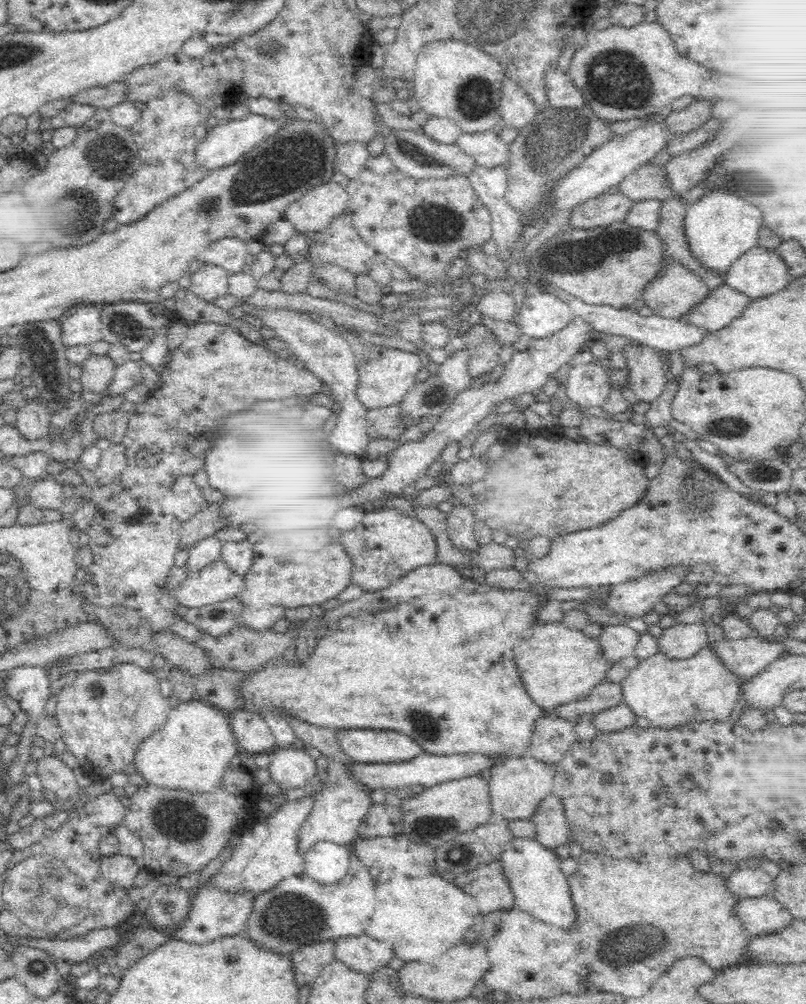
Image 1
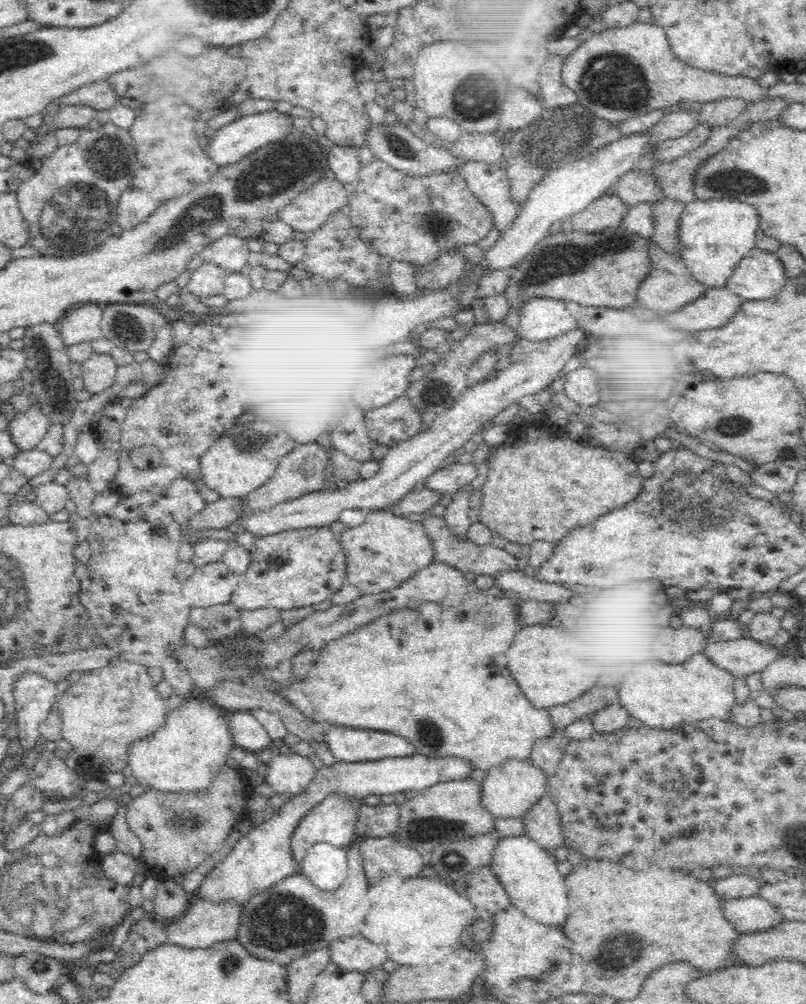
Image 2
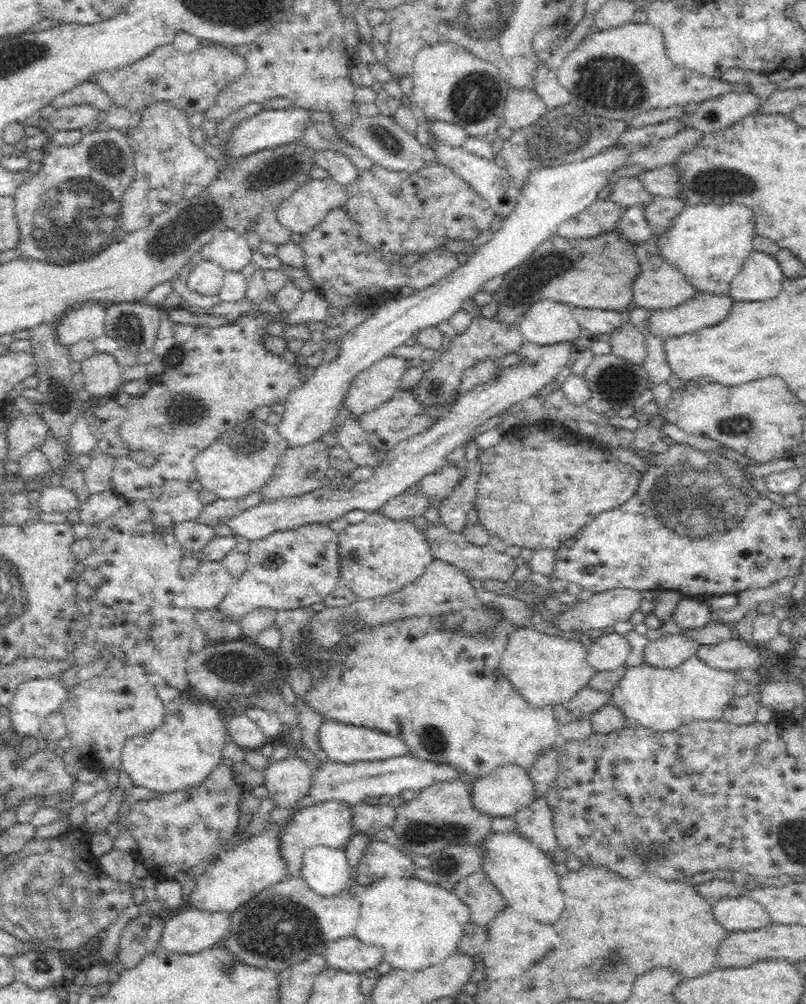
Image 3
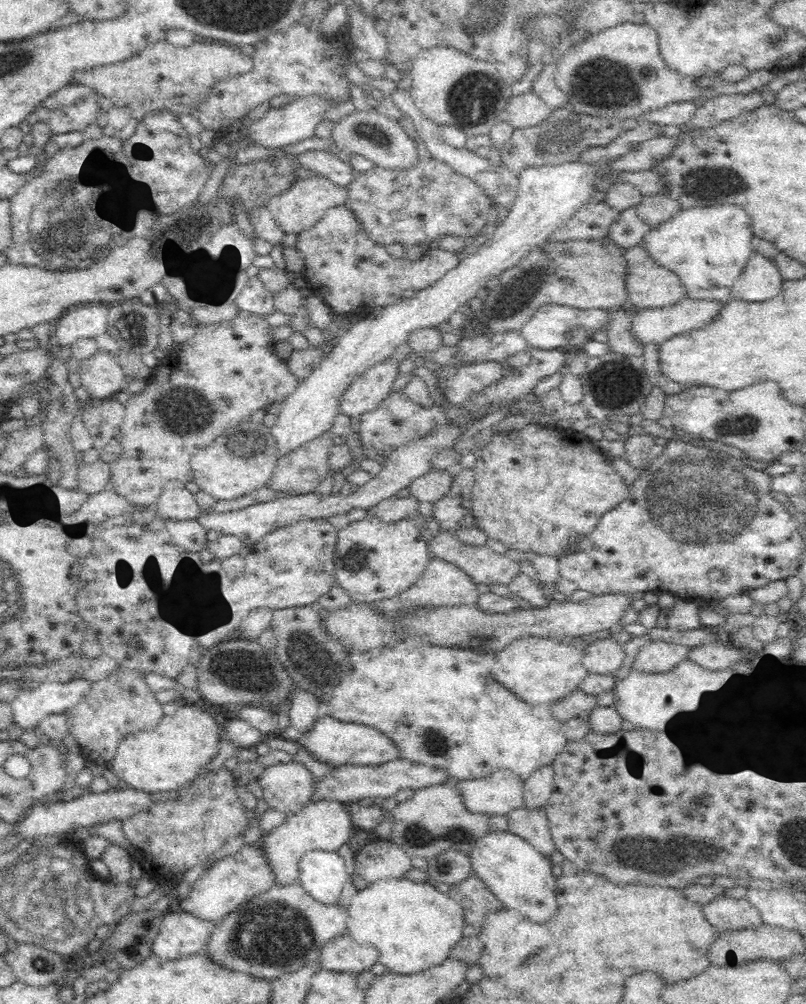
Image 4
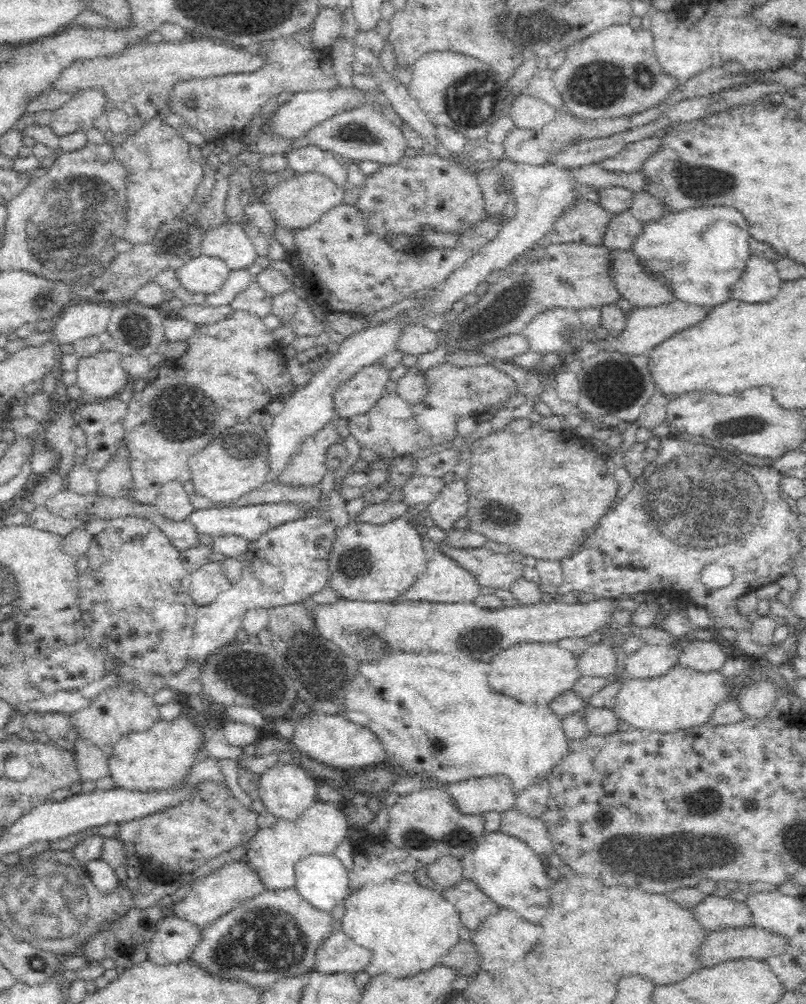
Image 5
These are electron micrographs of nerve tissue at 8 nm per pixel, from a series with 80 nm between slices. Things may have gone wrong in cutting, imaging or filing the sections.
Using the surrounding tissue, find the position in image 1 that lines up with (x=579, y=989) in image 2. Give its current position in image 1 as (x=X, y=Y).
(x=579, y=989)

